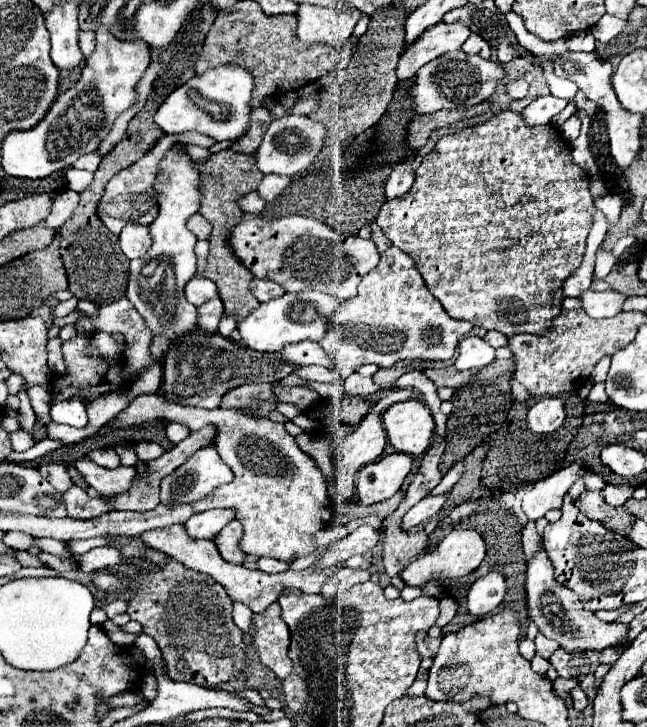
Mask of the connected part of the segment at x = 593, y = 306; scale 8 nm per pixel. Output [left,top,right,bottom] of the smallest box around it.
[579,291,625,317]

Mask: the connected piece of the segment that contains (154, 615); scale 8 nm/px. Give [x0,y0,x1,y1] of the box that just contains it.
[127,557,247,687]

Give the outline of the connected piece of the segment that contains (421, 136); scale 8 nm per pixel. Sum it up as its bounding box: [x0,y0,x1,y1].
[407,103,487,149]

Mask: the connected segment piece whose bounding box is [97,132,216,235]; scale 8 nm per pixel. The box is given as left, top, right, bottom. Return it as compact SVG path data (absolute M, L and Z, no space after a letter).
M198 132L166 134L155 143L155 147L149 153L145 153L145 157L135 161L131 167L119 171L107 183L105 193L103 193L103 197L101 197L99 205L97 205L97 215L103 221L103 225L111 229L111 233L119 235L121 229L127 223L139 223L139 225L151 225L153 223L153 219L157 217L157 195L155 195L155 189L153 189L153 181L155 181L155 175L157 175L157 169L159 169L159 161L163 157L165 149L169 149L176 142L198 145L203 148L209 148L216 143L214 139Z

